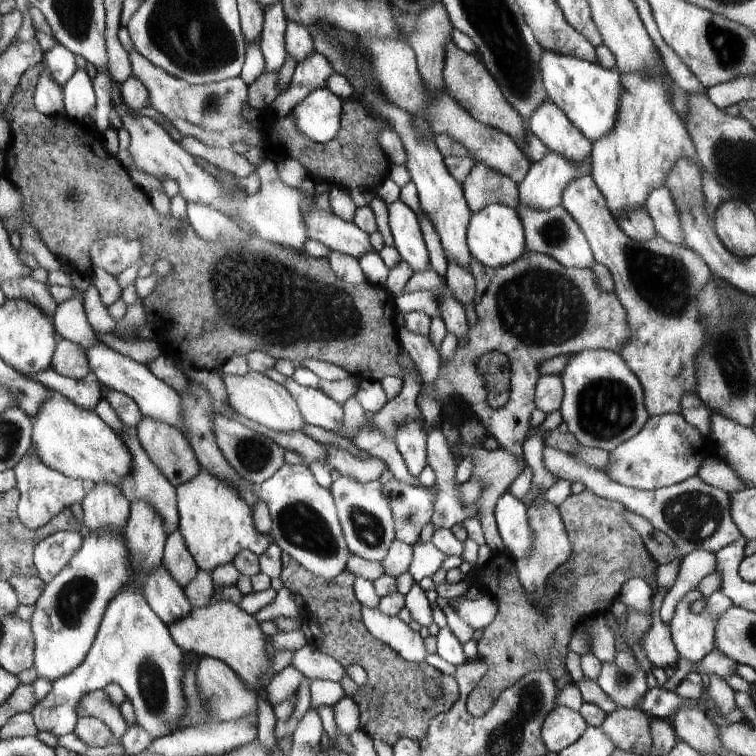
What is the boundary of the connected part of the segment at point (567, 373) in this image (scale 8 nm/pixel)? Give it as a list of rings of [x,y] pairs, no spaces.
[[[594,349],[574,353],[558,375],[564,386],[563,402],[558,411],[570,434],[582,447],[611,453],[642,432],[651,418],[639,377],[616,351]]]

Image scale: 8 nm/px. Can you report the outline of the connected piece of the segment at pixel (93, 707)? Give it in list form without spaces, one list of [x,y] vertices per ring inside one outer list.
[[[106,689],[92,691],[80,701],[79,715],[82,717],[98,717],[107,722],[117,739],[124,736],[128,726],[120,714],[120,709],[111,701]]]

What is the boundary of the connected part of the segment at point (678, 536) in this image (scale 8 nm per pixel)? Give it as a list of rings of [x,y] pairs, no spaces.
[[[545,446],[543,463],[548,471],[557,479],[570,482],[581,482],[586,489],[594,491],[603,499],[618,501],[628,511],[643,516],[655,529],[661,530],[677,546],[679,554],[684,556],[690,551],[702,549],[716,554],[725,546],[742,538],[741,532],[730,514],[731,500],[729,493],[708,486],[696,474],[684,482],[662,487],[653,491],[645,491],[634,487],[625,487],[610,480],[599,468],[589,465],[580,457]]]

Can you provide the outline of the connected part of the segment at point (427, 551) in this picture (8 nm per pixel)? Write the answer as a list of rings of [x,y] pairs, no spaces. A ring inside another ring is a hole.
[[[419,541],[414,543],[412,564],[408,570],[414,576],[416,582],[422,578],[431,577],[437,570],[441,569],[447,554],[438,550],[432,541]]]

